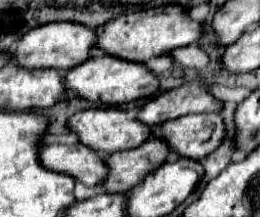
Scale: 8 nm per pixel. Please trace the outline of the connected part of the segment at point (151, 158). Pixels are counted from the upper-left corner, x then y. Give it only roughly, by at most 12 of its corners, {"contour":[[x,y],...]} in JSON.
{"contour":[[152,138],[134,150],[104,154],[110,194],[126,194],[172,158]]}

